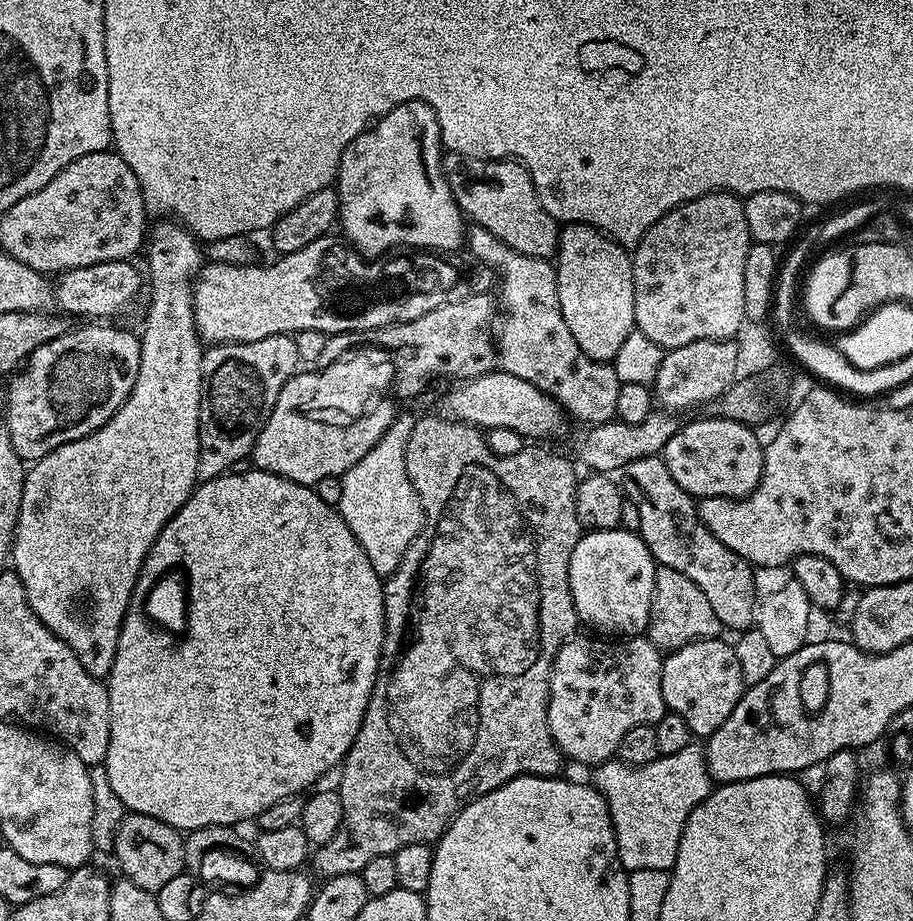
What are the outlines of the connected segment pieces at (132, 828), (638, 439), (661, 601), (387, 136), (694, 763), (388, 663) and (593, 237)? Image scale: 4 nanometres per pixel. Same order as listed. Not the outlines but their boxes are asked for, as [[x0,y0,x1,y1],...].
[[114,812,185,893],[570,410,681,474],[647,567,721,653],[334,100,466,258],[591,742,714,873],[310,415,582,878],[554,224,636,361]]

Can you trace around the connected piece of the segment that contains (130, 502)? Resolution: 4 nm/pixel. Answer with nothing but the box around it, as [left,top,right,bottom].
[11,218,205,678]

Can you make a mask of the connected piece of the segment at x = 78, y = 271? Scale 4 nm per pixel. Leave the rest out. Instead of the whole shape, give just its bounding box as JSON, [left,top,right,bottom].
[54,260,140,318]

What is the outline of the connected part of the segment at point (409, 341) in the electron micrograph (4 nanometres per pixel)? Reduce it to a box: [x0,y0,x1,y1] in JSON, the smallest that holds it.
[362,291,498,396]

